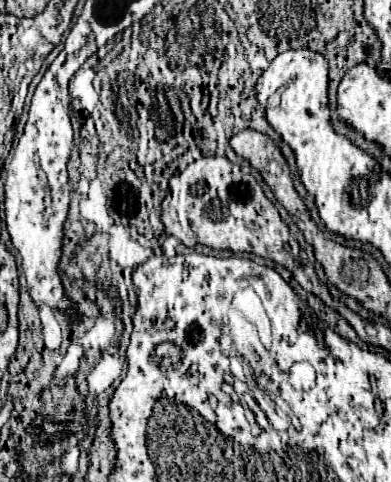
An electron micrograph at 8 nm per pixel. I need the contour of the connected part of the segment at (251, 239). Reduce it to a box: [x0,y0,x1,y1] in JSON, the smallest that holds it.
[162,156,316,288]

